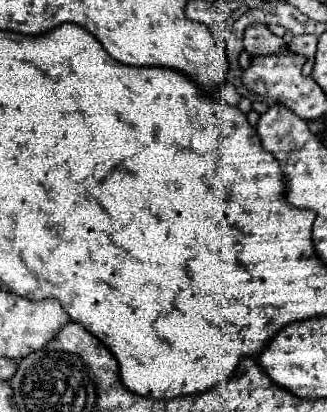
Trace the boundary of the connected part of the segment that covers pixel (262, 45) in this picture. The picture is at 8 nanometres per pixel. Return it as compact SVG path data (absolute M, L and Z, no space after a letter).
M251 24L247 30L245 30L245 36L243 36L243 42L245 42L245 50L251 54L251 56L259 56L259 54L277 54L281 50L285 50L285 42L283 38L271 34L271 30L265 26L265 24Z

